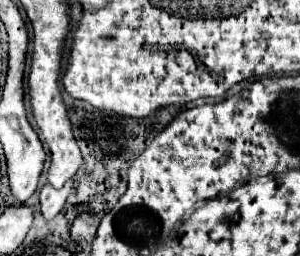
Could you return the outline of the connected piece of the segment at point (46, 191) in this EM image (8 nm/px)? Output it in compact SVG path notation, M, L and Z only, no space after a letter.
M67 181L61 189L55 189L49 183L41 189L41 211L43 211L45 219L53 219L63 209L65 199L71 193L71 189L73 189L71 181Z

